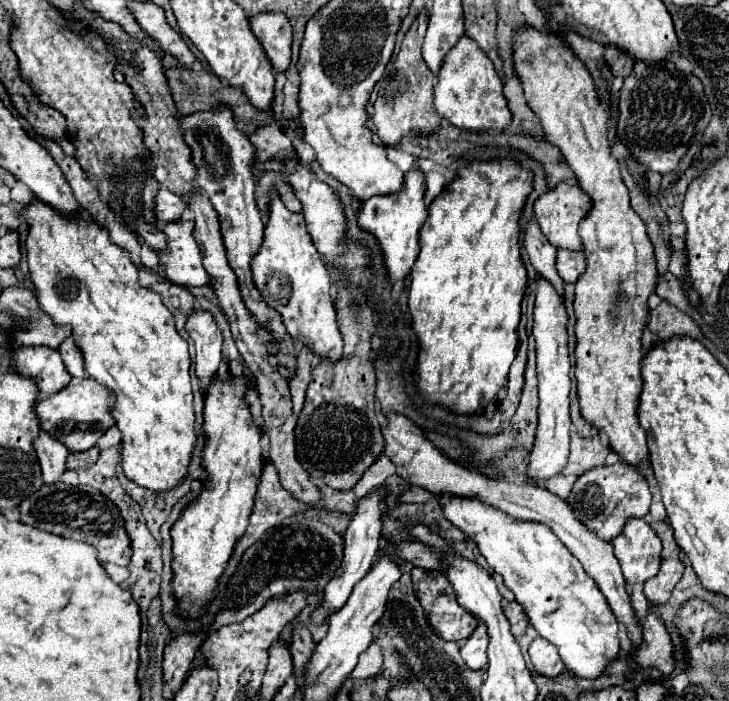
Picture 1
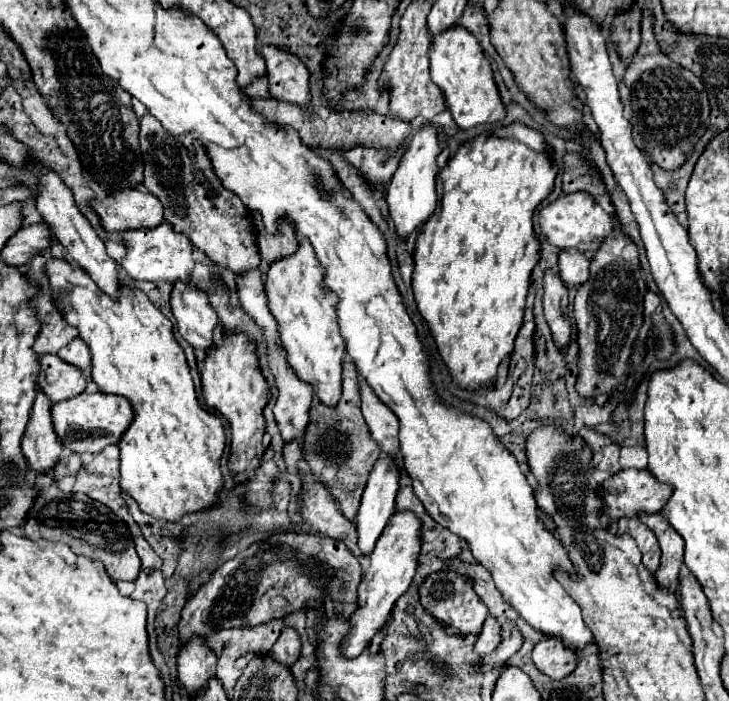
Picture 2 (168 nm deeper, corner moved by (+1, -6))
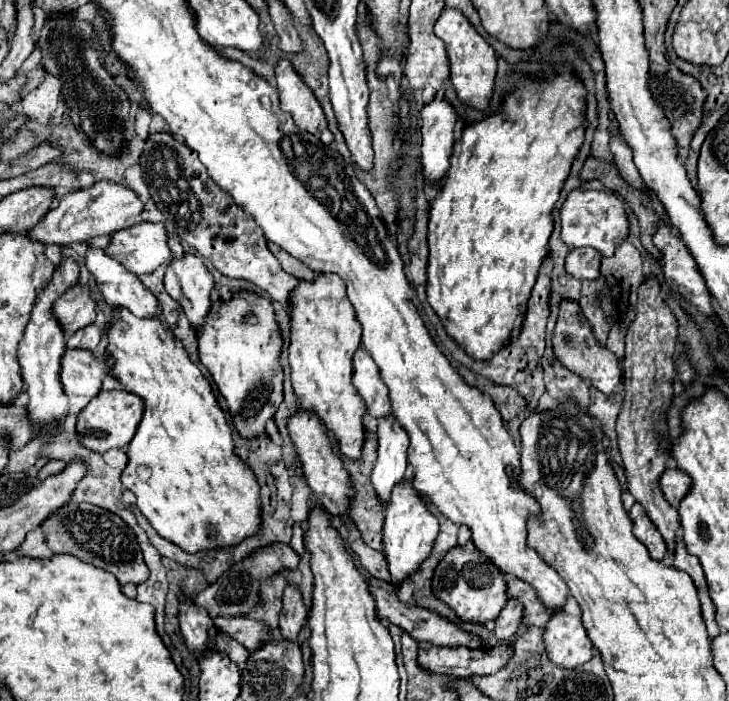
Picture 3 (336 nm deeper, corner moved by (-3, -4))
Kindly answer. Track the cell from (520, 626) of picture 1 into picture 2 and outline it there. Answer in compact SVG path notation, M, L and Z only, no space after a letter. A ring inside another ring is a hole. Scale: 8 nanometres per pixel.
M504 623L500 635L502 635L502 641L500 641L500 645L498 645L490 655L484 657L484 661L482 661L482 671L490 671L490 669L494 669L494 667L502 667L502 665L522 647L524 637L522 637L522 633L516 629L516 625Z

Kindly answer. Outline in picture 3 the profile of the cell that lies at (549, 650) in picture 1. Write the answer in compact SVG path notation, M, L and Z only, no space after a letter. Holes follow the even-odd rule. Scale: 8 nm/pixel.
M564 611L552 615L548 621L544 643L550 661L560 667L572 669L592 659L592 641L588 639L580 617Z

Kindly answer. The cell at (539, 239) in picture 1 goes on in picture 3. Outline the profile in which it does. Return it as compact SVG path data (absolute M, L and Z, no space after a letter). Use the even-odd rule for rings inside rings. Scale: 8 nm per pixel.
M562 301L558 321L556 321L556 329L552 335L552 345L554 345L556 359L564 367L568 367L572 373L576 373L582 379L588 379L598 391L602 391L606 395L616 393L616 385L620 383L620 375L622 375L622 371L618 367L618 357L614 353L610 353L606 347L598 345L598 341L594 339L592 327L588 325L586 317L582 315L582 309L578 303Z

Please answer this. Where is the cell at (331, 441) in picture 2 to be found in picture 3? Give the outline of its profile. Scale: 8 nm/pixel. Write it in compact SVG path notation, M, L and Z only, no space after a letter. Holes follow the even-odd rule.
M366 433L366 443L362 451L362 461L352 461L342 457L346 469L350 471L352 483L354 483L354 497L352 497L352 511L350 517L358 531L362 533L362 539L368 547L374 547L376 551L382 551L382 523L384 523L384 507L378 495L374 495L374 487L370 483L370 471L376 463L376 437L372 433Z

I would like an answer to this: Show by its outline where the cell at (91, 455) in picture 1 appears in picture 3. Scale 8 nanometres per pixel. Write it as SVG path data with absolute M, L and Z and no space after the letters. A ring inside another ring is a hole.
M48 461L40 471L38 471L38 479L46 479L48 475L56 475L66 467L64 461Z

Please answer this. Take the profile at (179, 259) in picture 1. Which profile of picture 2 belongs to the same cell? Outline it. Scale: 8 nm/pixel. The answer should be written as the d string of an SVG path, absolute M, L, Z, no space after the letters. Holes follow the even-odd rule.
M160 223L154 229L126 231L122 233L122 237L128 247L128 255L122 267L134 281L168 281L172 285L178 281L190 283L190 275L192 275L196 261L192 257L192 245L186 235L176 233L166 223Z

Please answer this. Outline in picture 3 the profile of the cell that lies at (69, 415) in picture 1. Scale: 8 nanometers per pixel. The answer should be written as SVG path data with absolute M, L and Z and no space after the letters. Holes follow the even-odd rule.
M102 391L80 411L76 433L82 445L96 453L106 453L108 449L114 447L126 449L142 421L142 415L144 415L144 403L138 395L130 391Z

